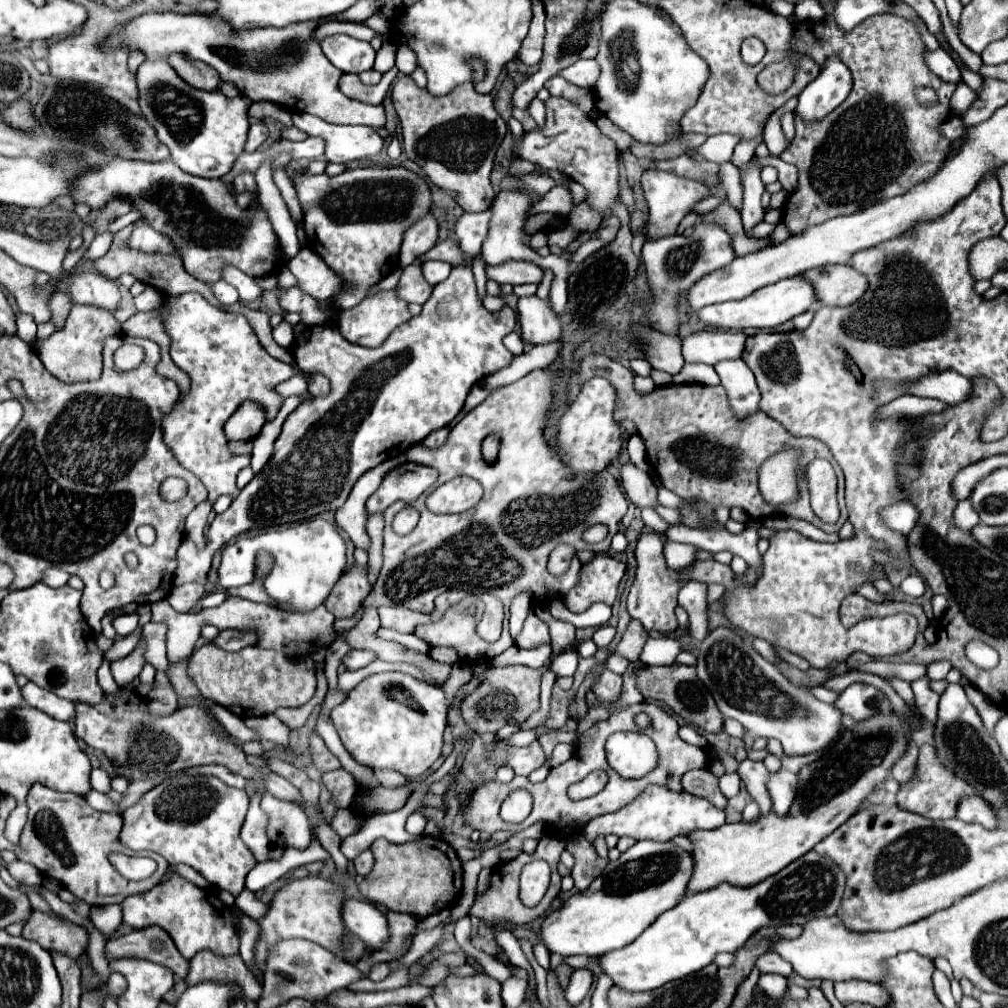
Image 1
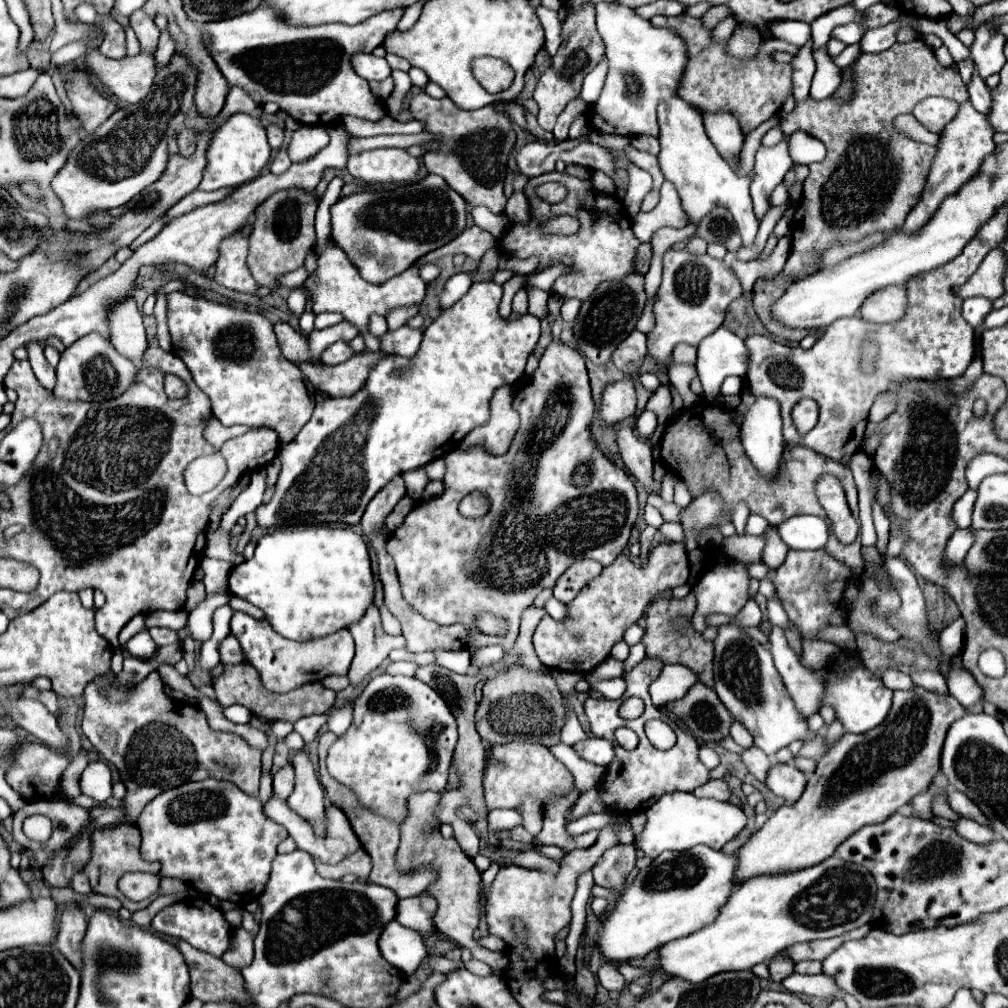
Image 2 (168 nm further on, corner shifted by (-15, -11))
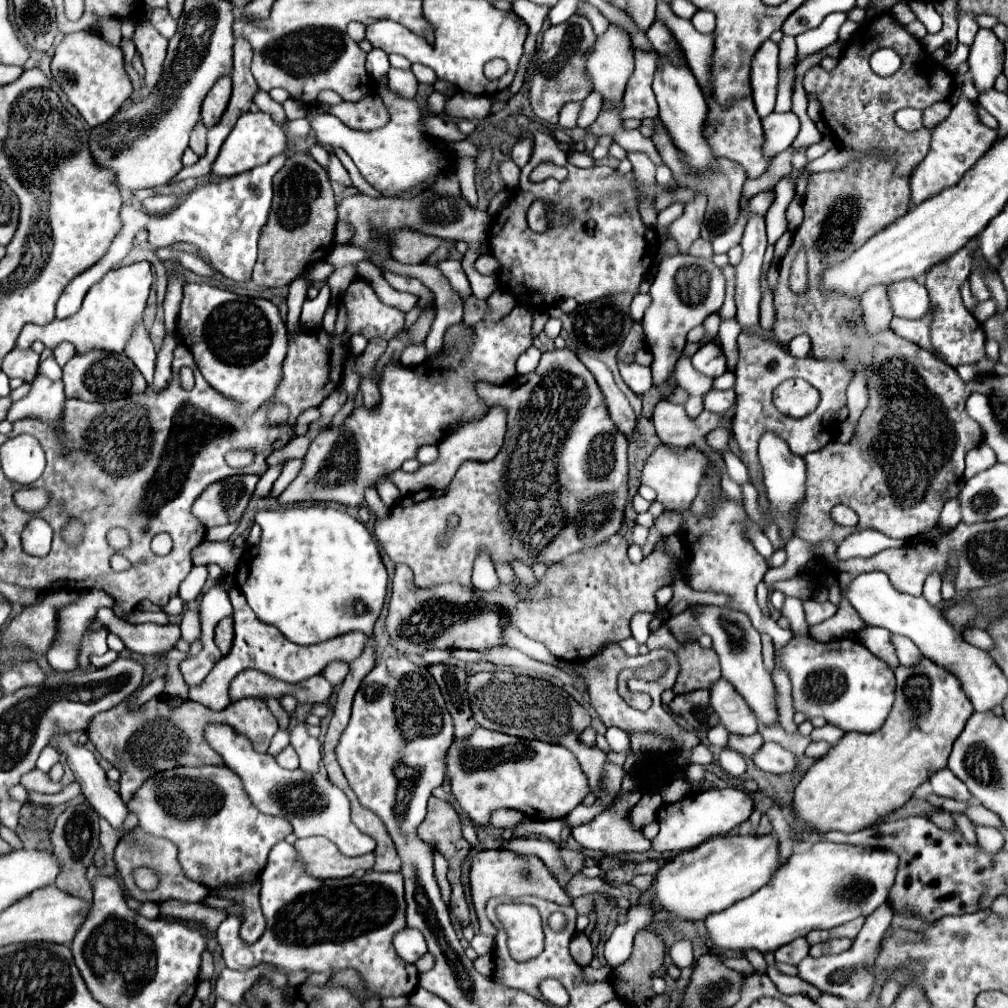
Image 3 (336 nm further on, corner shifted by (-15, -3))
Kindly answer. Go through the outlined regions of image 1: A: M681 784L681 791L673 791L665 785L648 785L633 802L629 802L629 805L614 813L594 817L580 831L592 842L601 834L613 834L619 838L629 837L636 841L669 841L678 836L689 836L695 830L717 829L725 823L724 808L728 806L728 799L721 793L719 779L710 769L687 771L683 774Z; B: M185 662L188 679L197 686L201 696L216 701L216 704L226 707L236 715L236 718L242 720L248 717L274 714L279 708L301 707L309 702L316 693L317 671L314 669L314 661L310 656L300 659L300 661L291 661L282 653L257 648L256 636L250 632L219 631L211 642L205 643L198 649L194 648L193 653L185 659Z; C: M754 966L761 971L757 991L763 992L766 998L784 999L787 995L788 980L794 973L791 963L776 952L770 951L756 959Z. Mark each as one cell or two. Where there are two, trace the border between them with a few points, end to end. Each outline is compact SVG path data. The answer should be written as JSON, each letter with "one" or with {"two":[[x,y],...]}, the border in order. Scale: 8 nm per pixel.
{"A":{"two":[[682,790],[684,789],[702,796],[723,808]]},"B":{"two":[[210,642],[219,648],[229,651],[239,650],[250,645],[255,646]]},"C":{"two":[[761,974],[763,972],[777,972],[783,974],[788,979]]}}

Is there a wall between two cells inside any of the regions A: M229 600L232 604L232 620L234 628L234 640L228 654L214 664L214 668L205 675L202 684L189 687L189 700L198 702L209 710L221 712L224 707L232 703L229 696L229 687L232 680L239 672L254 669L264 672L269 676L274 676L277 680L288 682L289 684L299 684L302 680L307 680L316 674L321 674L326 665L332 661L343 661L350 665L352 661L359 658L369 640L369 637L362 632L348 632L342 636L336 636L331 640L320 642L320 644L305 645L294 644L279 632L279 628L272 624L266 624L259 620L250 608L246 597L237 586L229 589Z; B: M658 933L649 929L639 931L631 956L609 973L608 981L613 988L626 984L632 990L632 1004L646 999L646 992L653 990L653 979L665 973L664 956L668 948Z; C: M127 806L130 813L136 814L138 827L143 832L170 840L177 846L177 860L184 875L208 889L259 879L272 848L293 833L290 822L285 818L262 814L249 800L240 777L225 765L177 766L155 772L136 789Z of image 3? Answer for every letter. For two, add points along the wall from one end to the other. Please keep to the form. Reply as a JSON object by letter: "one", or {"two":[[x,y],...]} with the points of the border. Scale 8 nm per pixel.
{"A":"one","B":"one","C":"one"}

